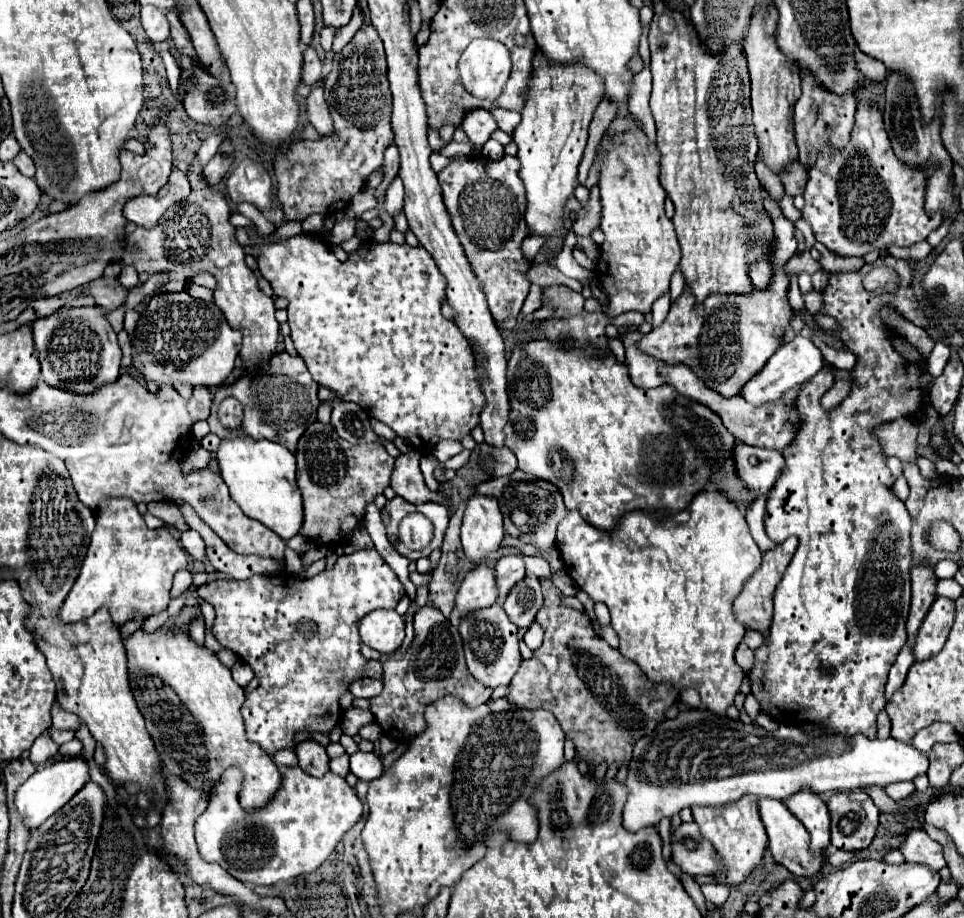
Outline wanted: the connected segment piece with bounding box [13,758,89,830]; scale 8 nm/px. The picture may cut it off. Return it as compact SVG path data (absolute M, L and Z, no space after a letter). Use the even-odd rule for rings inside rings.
M69 758L69 760L61 760L55 762L51 766L45 766L41 770L37 770L27 782L23 782L17 792L15 792L15 810L19 814L19 818L23 820L23 824L29 830L35 830L37 826L43 824L43 820L47 820L49 816L53 816L57 810L61 810L75 792L79 792L83 788L83 784L89 780L89 768L87 762L79 760L79 758Z

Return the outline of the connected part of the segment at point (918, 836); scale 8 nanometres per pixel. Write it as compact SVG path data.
M921 828L907 832L905 842L901 844L901 854L905 856L907 862L929 866L935 872L939 872L945 866L941 844L931 840L927 832Z

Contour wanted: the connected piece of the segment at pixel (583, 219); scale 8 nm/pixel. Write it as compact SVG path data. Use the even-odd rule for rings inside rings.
M593 186L591 188L591 198L589 198L589 204L587 208L581 210L581 214L577 216L577 220L573 222L571 230L575 234L581 234L581 236L589 236L589 232L593 228L599 226L599 214L601 214L601 202L599 202L599 188Z

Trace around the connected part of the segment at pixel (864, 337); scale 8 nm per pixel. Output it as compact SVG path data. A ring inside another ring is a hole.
M887 256L875 262L875 266L879 264L891 266L899 274L899 286L895 292L867 292L863 288L867 264L859 272L831 274L829 286L823 292L825 306L821 312L839 322L841 332L835 336L845 342L849 352L857 354L857 364L853 368L853 390L837 408L829 412L823 410L819 400L833 386L833 374L829 366L823 366L821 372L803 384L803 390L797 396L803 426L793 444L783 450L787 470L769 492L765 528L769 530L769 538L777 534L775 542L783 542L787 536L795 534L799 538L799 550L795 552L775 590L775 612L769 636L757 650L753 650L755 664L747 674L751 694L759 702L763 714L769 714L779 724L815 724L827 726L835 734L863 734L867 738L875 738L875 718L879 710L885 708L883 692L887 672L907 642L905 626L911 600L909 532L913 526L913 518L905 504L897 500L893 492L889 492L893 478L885 466L881 446L873 438L871 430L881 422L901 416L917 416L927 404L925 392L919 388L919 374L923 368L907 362L893 350L891 342L887 340L887 326L879 318L879 308L889 304L915 326L927 326L927 320L915 302L913 290L909 288L913 260L895 260L893 256Z

